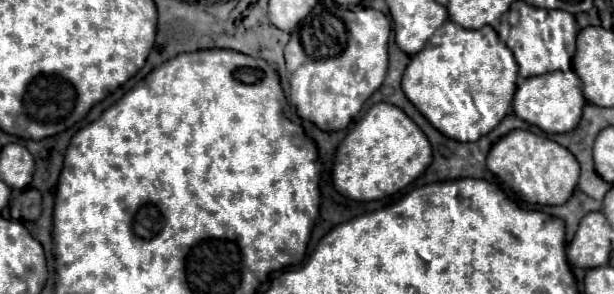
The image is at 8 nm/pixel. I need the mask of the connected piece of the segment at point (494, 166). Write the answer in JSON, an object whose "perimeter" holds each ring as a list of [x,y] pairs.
{"perimeter":[[[523,129],[507,133],[491,147],[487,169],[509,185],[521,199],[533,205],[563,205],[573,195],[579,179],[579,163],[569,149]]]}

